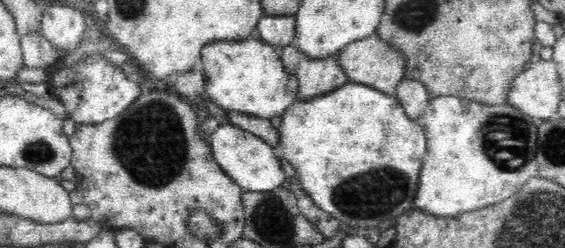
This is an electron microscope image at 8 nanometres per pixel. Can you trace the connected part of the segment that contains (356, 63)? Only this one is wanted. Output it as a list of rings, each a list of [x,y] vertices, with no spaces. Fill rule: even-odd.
[[[376,34],[346,45],[338,54],[338,63],[344,70],[349,83],[370,86],[390,96],[397,96],[398,85],[405,78],[406,60],[404,54]]]

